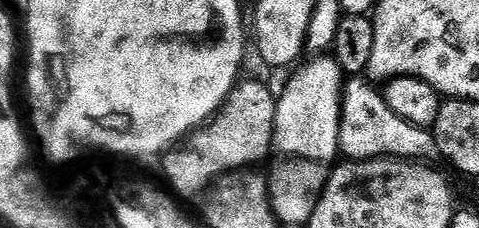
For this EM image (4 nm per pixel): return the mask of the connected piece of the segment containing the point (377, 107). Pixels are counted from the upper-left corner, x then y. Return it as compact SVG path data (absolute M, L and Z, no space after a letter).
M367 80L351 81L343 86L340 106L340 153L346 155L348 161L373 163L379 157L405 157L408 161L416 161L419 157L433 156L429 130L414 127L406 123L406 119L398 119L384 102L383 92L376 90L375 93Z

